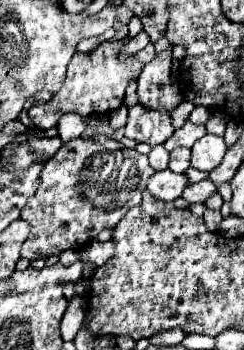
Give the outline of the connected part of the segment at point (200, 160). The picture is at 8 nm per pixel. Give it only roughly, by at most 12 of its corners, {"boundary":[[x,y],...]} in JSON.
{"boundary":[[204,135],[192,147],[192,167],[212,171],[222,163],[224,137]]}

